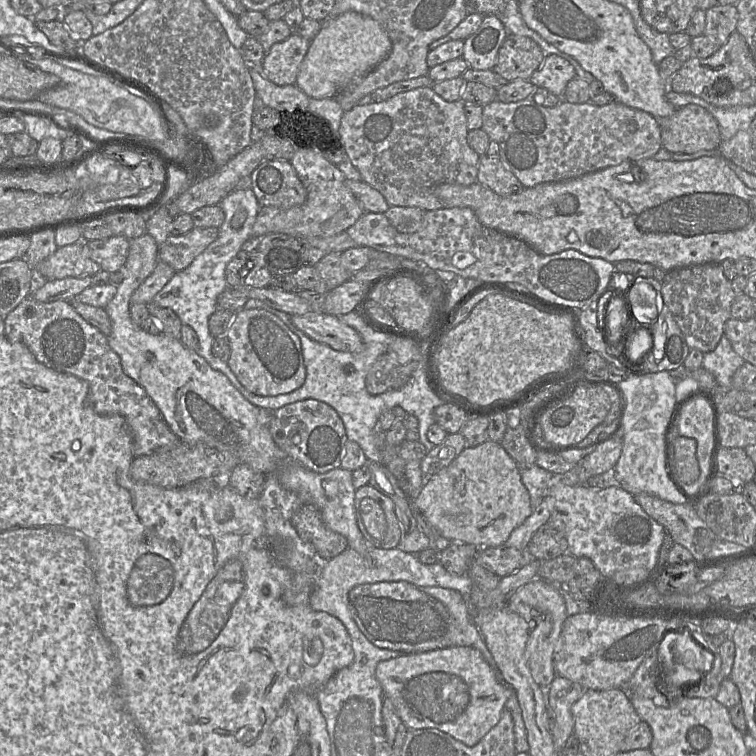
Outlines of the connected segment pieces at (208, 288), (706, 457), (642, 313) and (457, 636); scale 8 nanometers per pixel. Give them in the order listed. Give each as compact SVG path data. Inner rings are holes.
M252 188L234 189L221 201L225 220L219 227L219 235L193 262L185 269L178 271L171 280L156 294L153 302L161 307L171 309L181 320L182 324L189 325L197 334L199 346L197 354L203 357L215 370L222 372L237 390L245 388L226 362L214 356L212 344L214 336L209 330L209 318L217 310L218 296L228 288L226 281L226 266L241 250L243 243L252 236L260 204ZM245 206L245 212L239 210Z
M697 398L689 402L682 410L671 439L676 433L694 439L697 443L696 456L700 468L700 476L691 485L683 485L685 491L696 492L703 483L709 469L713 447L713 422L714 414L709 402Z
M635 277L630 281L630 287L623 296L626 299L627 319L631 313L633 320L636 319L643 326L649 326L653 335L653 347L641 362L632 364L623 356L623 363L630 370L630 374L681 371L690 349L683 333L663 300L661 282L653 277Z
M406 581L355 586L348 594L348 601L358 628L379 648L411 654L464 646L463 635L446 606Z

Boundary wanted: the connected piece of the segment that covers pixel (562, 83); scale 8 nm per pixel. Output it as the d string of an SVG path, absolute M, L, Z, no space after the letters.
M548 54L542 65L532 74L530 81L562 98L570 80L576 77L574 66L565 58Z

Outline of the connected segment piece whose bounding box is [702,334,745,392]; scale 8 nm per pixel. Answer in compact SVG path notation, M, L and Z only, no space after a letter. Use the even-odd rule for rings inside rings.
M723 334L716 348L704 353L702 367L717 381L717 392L732 388L732 378L736 370L745 363L733 350L731 343Z

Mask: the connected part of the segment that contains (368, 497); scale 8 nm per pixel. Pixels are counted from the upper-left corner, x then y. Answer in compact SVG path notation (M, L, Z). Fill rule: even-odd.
M367 484L355 491L355 509L358 527L367 541L381 549L398 547L405 534L392 499Z

